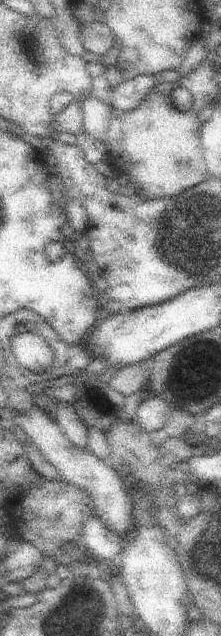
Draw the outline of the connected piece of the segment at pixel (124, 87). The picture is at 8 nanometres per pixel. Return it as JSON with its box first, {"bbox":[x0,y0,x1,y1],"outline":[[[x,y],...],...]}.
{"bbox":[112,75,158,111],"outline":[[[138,75],[134,79],[122,81],[112,89],[112,109],[134,111],[134,107],[138,107],[146,99],[146,95],[154,89],[154,85],[158,85],[158,81],[158,77],[150,75]]]}

